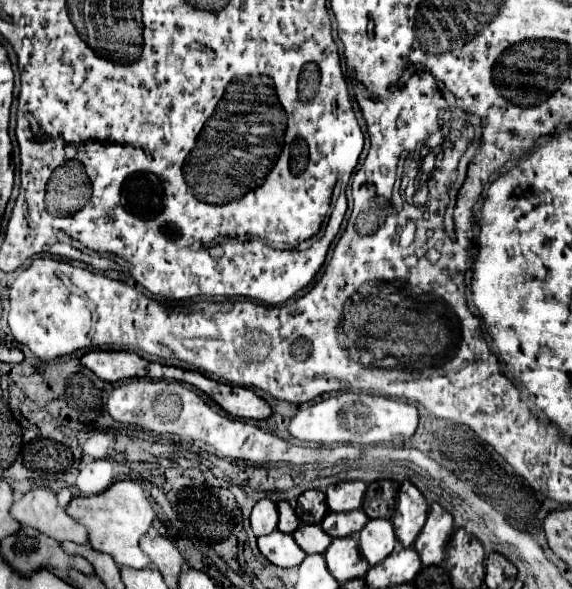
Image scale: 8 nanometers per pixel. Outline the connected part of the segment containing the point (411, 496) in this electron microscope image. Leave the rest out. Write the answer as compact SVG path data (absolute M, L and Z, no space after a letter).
M405 481L399 489L399 497L397 497L397 505L391 517L397 541L403 547L411 547L413 541L417 539L419 531L423 529L427 519L427 501L421 495L421 491Z

